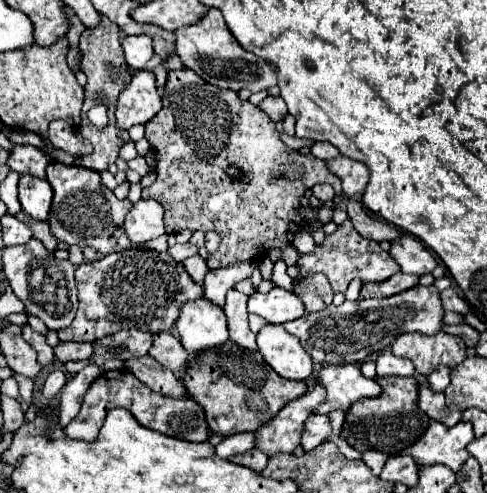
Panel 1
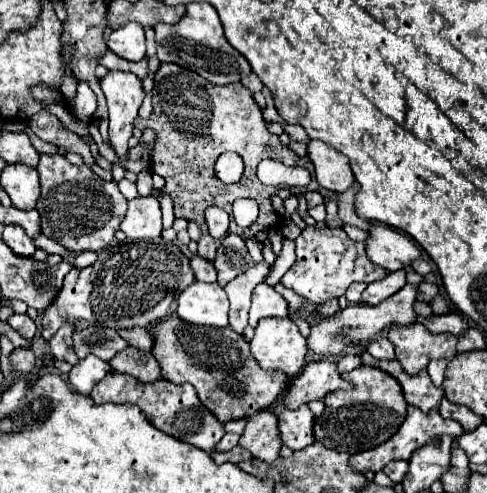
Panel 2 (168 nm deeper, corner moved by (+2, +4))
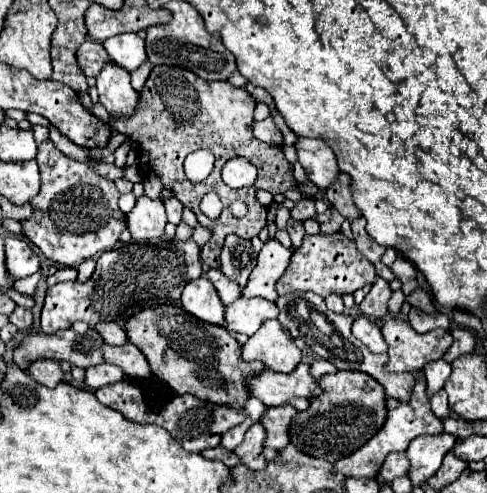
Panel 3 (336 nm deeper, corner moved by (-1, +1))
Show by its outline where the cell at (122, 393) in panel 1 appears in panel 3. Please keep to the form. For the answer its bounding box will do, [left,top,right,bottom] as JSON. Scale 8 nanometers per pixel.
[94,378,248,452]

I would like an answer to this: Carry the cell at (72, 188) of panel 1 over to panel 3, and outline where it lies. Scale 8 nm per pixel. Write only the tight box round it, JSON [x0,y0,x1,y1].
[20,140,126,268]

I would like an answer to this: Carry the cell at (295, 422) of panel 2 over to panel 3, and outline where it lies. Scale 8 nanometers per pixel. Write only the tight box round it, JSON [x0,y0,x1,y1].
[260,406,296,450]

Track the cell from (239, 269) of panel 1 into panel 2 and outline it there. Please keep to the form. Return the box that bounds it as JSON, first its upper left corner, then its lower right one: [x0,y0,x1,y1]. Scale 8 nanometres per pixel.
[213,233,253,287]

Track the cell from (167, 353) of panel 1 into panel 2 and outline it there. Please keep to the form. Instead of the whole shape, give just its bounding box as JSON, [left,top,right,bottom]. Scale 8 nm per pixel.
[119,327,153,351]

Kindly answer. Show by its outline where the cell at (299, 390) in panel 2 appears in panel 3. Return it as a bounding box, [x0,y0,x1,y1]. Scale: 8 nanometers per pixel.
[246,364,322,406]

